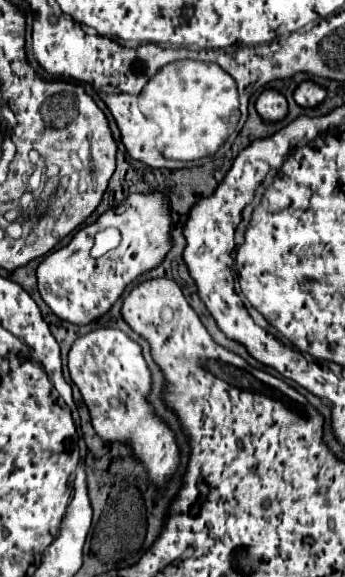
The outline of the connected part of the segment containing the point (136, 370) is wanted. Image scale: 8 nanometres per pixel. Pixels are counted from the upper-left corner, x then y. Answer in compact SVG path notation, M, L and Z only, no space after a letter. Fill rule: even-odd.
M98 328L74 342L74 346L70 348L70 354L68 354L68 368L70 368L72 382L80 388L82 398L90 410L94 430L108 442L114 442L114 440L130 442L134 456L146 466L152 484L166 486L168 476L178 468L180 450L176 446L174 432L160 418L156 418L152 406L146 400L152 382L150 382L150 370L140 354L140 350L142 348L128 338L124 332L116 328Z

